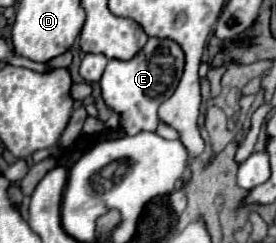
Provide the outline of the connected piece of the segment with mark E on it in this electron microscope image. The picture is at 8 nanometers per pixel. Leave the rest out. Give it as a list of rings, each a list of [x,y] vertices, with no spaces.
[[[148,38],[146,46],[134,58],[108,62],[104,76],[100,80],[102,98],[114,112],[122,116],[120,126],[128,136],[134,136],[144,130],[154,132],[158,124],[156,116],[158,106],[174,94],[182,72],[184,72],[182,48],[168,38]]]

